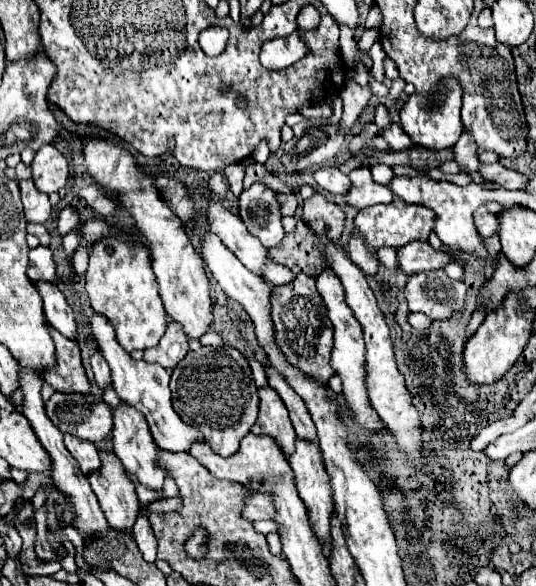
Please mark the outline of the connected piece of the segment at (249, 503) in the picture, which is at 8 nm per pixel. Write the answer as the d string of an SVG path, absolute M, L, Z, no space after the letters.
M251 494L245 500L243 506L243 518L245 520L271 520L275 516L275 508L271 504L271 496L269 494Z

